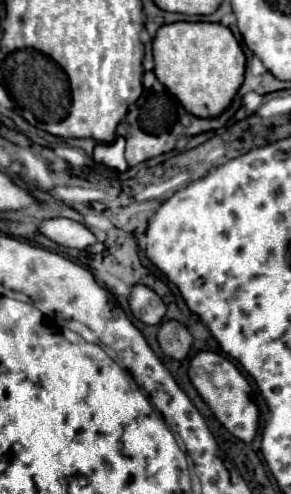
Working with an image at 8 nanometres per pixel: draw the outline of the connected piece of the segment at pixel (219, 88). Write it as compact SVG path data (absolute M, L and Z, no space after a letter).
M174 22L156 32L154 64L156 78L190 114L216 118L232 104L232 98L242 86L246 58L230 28L210 22Z

